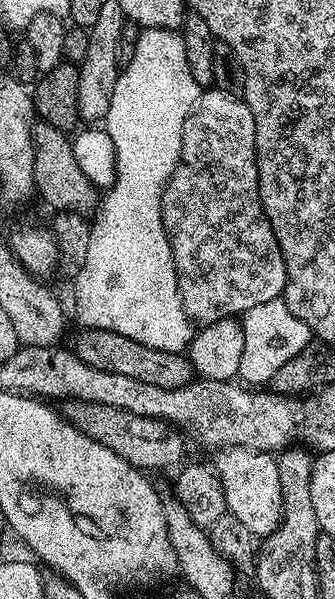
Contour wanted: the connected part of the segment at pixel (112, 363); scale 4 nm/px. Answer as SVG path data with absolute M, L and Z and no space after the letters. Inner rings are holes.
M87 328L78 332L74 344L72 343L72 350L86 365L94 369L127 375L128 378L139 379L140 382L165 389L180 389L191 383L194 371L185 353L156 350L155 347L144 346L135 339L125 339L115 331Z

